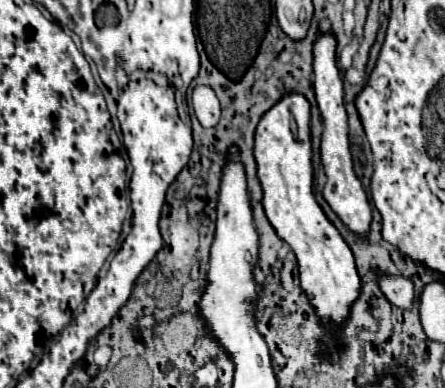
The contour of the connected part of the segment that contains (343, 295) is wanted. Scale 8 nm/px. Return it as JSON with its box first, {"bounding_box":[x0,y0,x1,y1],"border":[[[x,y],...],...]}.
{"bounding_box":[254,94,360,332],"border":[[[290,94],[284,96],[278,104],[274,104],[260,120],[256,128],[256,150],[254,158],[258,164],[258,178],[264,190],[264,210],[266,216],[276,230],[276,234],[294,250],[298,258],[298,270],[300,270],[300,286],[310,298],[310,304],[320,318],[322,326],[336,332],[346,324],[346,316],[350,314],[350,308],[354,300],[360,296],[360,276],[356,272],[354,256],[340,232],[334,228],[334,224],[326,218],[322,208],[318,206],[314,194],[312,194],[312,148],[310,148],[310,104],[302,94]]]}

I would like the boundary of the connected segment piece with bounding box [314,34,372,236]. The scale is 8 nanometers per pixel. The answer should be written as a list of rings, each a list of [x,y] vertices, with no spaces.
[[[320,34],[318,40],[314,42],[314,92],[316,92],[316,102],[324,120],[322,150],[320,150],[324,172],[328,176],[326,186],[324,186],[324,200],[338,214],[338,218],[344,222],[346,228],[350,228],[352,232],[358,232],[358,236],[368,236],[372,210],[370,210],[368,196],[352,168],[352,156],[350,156],[350,146],[348,146],[348,120],[346,120],[346,110],[342,104],[344,88],[342,88],[342,78],[336,66],[334,52],[336,52],[334,36]]]

